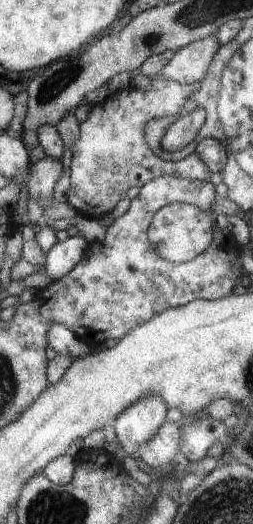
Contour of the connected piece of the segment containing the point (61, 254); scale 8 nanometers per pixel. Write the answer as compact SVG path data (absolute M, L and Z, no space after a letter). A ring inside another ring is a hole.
M77 234L76 237L67 237L63 242L55 244L47 255L47 264L44 269L52 282L61 280L81 263L89 245L86 235L82 237L81 234Z

